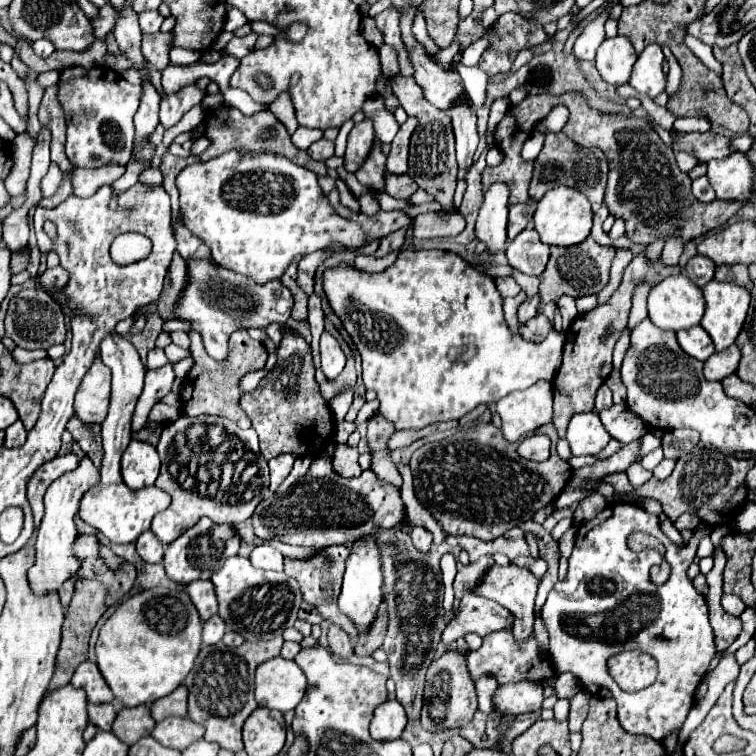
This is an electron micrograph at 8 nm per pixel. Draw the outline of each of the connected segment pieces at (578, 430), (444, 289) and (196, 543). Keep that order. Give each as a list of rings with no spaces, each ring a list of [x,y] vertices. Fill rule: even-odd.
[[[594,411],[576,413],[568,425],[566,441],[572,455],[598,455],[610,441],[600,417]]]
[[[430,249],[430,251],[404,251],[400,253],[400,257],[396,259],[396,263],[386,269],[384,273],[374,273],[374,275],[368,275],[368,273],[362,273],[354,267],[334,267],[334,269],[328,269],[324,273],[324,291],[326,291],[326,297],[332,305],[332,309],[336,311],[336,315],[342,319],[346,331],[350,333],[352,341],[356,343],[360,355],[362,355],[362,369],[364,369],[364,385],[366,389],[374,389],[378,393],[378,401],[380,401],[380,413],[392,421],[396,425],[398,431],[402,429],[422,429],[426,425],[432,425],[432,423],[438,423],[438,421],[450,421],[450,419],[460,419],[464,417],[468,411],[472,411],[476,405],[482,405],[482,403],[496,403],[500,401],[502,397],[506,397],[508,393],[512,391],[518,391],[518,389],[526,389],[530,385],[534,385],[536,381],[552,381],[556,371],[560,369],[562,365],[562,347],[564,347],[564,337],[552,329],[552,333],[540,341],[540,343],[528,343],[524,341],[520,335],[512,333],[504,321],[504,313],[502,313],[502,297],[494,285],[494,281],[476,271],[468,261],[464,261],[460,255],[456,253],[448,253],[448,251],[440,251],[440,249]]]
[[[204,517],[196,527],[184,531],[176,541],[172,541],[166,547],[164,551],[166,575],[180,585],[188,585],[196,579],[210,579],[212,573],[220,569],[228,557],[238,553],[238,545],[240,545],[240,537],[234,527],[216,525]]]

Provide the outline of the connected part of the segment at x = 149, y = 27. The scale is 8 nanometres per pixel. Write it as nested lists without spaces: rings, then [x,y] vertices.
[[[156,9],[140,13],[140,29],[142,29],[142,33],[156,33],[160,29],[162,21],[164,21],[164,17]]]

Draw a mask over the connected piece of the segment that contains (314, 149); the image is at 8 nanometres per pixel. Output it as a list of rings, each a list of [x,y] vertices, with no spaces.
[[[316,141],[310,149],[308,149],[308,155],[316,161],[326,161],[334,155],[334,143],[332,141]]]

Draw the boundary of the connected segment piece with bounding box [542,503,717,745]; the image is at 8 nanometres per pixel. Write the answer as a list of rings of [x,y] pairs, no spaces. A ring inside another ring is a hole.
[[[616,503],[608,505],[602,513],[598,513],[592,521],[580,525],[576,533],[576,545],[570,557],[568,573],[564,581],[558,581],[548,599],[546,605],[542,607],[542,617],[550,633],[550,657],[554,661],[554,667],[558,673],[572,673],[580,679],[582,687],[598,695],[598,689],[608,689],[608,693],[616,699],[618,703],[618,721],[628,733],[642,733],[650,739],[656,739],[658,743],[664,745],[666,737],[679,735],[688,717],[688,711],[694,705],[694,689],[708,671],[708,665],[715,656],[717,650],[714,645],[714,635],[712,627],[708,625],[708,609],[706,609],[706,599],[696,593],[692,581],[686,575],[686,569],[694,561],[698,549],[699,541],[704,535],[710,535],[712,528],[700,523],[694,529],[694,535],[690,541],[684,545],[672,543],[662,531],[656,515],[644,511],[640,505],[634,503]],[[630,533],[648,533],[654,535],[662,541],[666,553],[660,555],[658,551],[642,551],[634,553],[626,545],[626,537]],[[654,563],[670,563],[672,575],[666,581],[666,585],[650,585],[648,571]],[[640,649],[648,655],[652,655],[658,661],[658,681],[650,685],[648,689],[642,689],[640,693],[624,693],[612,677],[608,677],[608,667],[606,661],[612,657],[612,653],[618,651],[632,651]]]

